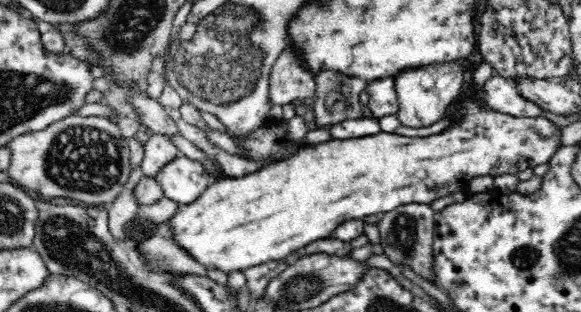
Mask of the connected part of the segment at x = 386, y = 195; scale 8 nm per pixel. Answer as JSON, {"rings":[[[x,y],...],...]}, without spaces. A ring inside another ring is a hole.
{"rings":[[[479,95],[467,97],[461,105],[458,119],[454,120],[454,125],[440,133],[436,133],[436,135],[405,137],[404,135],[398,135],[396,132],[380,131],[366,137],[344,140],[333,139],[325,143],[318,143],[318,145],[302,147],[300,151],[284,158],[284,161],[272,162],[254,173],[248,173],[244,177],[238,178],[234,175],[215,180],[198,199],[195,199],[192,203],[180,204],[178,212],[166,223],[172,227],[172,234],[174,234],[176,244],[190,253],[190,256],[196,258],[200,264],[206,266],[206,269],[216,268],[226,273],[236,270],[244,271],[267,261],[288,257],[293,251],[309,245],[313,241],[328,238],[336,227],[346,221],[363,220],[370,215],[382,215],[410,203],[428,205],[435,199],[442,199],[442,197],[450,195],[456,187],[465,187],[468,181],[474,179],[474,177],[480,177],[480,175],[491,175],[492,177],[498,177],[498,175],[504,175],[505,173],[514,175],[520,173],[520,171],[526,171],[526,169],[533,169],[536,165],[549,163],[550,159],[561,147],[562,130],[560,130],[560,127],[556,127],[552,121],[548,121],[546,117],[513,117],[512,115],[505,115],[488,107]]]}

